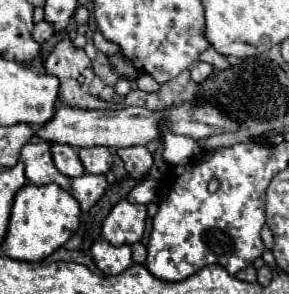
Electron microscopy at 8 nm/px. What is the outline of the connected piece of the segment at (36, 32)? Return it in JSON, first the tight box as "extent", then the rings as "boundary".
{"extent":[33,21,53,43],"boundary":[[[47,21],[37,23],[35,29],[33,29],[33,39],[35,39],[37,43],[45,43],[49,37],[53,37],[53,25],[47,23]]]}

